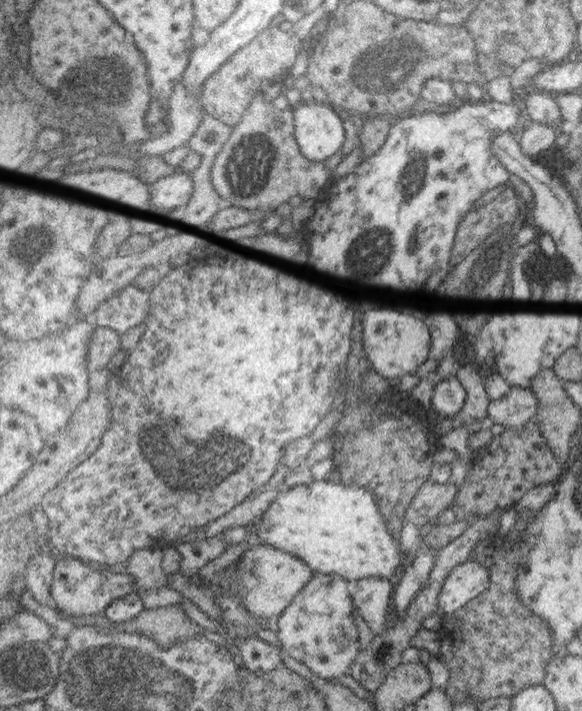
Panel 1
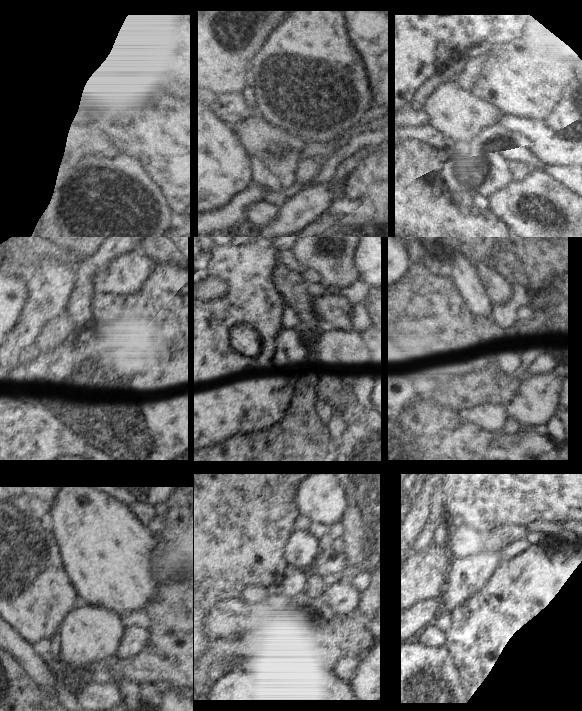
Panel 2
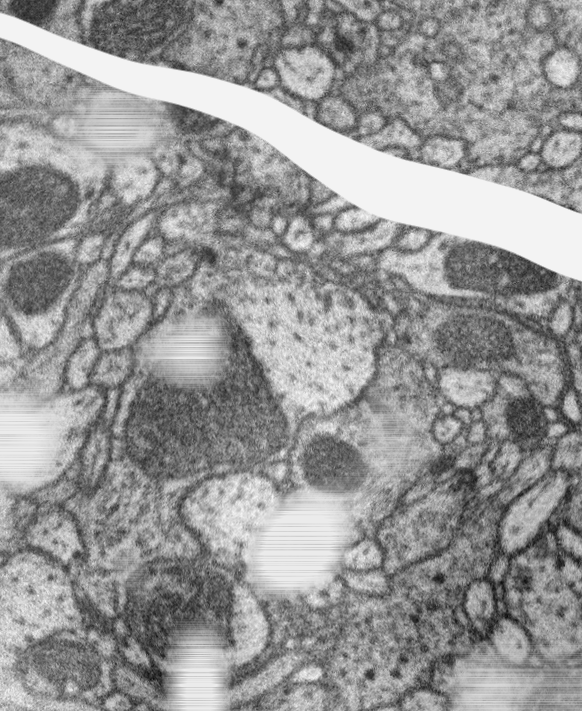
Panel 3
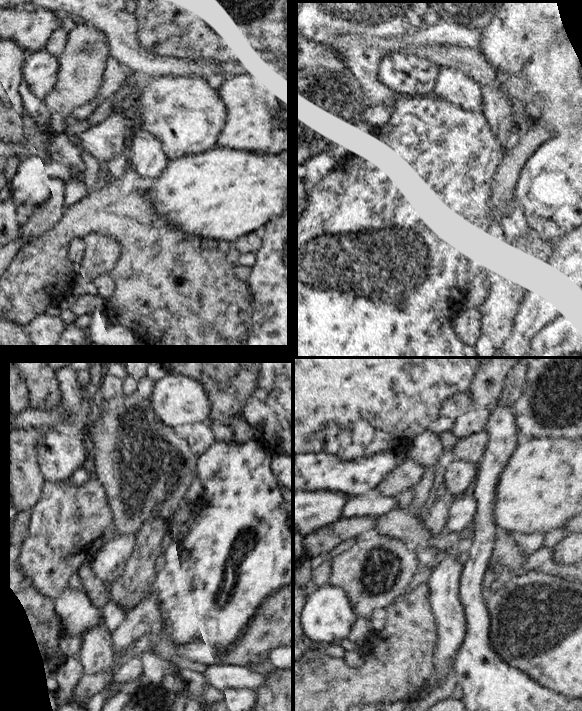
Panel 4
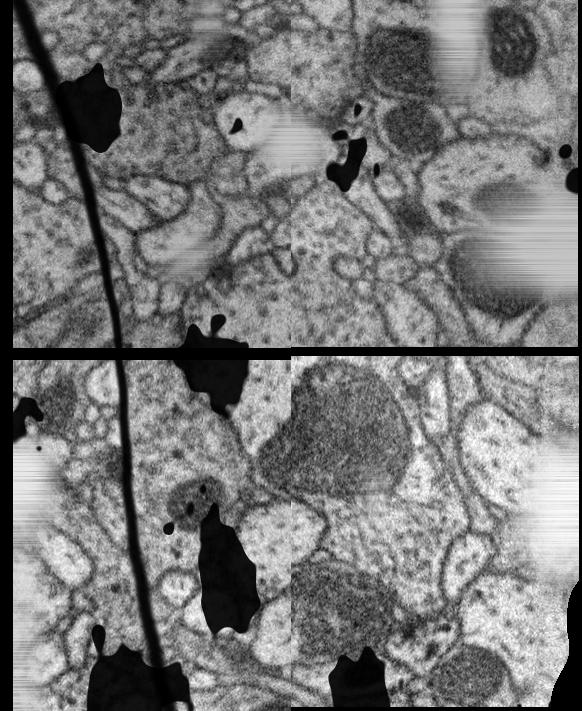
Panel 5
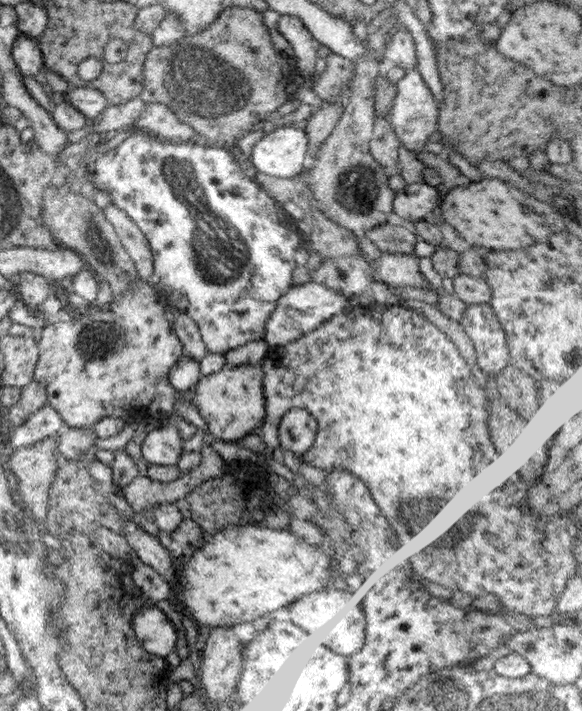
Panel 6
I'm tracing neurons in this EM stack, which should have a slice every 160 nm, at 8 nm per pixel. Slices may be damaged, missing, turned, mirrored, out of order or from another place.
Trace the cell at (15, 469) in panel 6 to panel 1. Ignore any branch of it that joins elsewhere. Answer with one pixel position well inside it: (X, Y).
(558, 418)

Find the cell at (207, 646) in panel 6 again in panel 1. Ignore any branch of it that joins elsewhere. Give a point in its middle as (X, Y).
(374, 598)

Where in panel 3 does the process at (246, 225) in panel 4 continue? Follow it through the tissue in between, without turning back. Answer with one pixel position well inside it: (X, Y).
(240, 519)

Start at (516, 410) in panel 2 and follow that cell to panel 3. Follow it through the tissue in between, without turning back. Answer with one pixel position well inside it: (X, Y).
(564, 147)

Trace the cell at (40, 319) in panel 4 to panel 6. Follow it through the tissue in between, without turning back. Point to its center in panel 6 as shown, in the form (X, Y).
(72, 442)

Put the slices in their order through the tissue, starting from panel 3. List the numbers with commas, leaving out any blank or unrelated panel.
3, 5, 2, 4, 1, 6

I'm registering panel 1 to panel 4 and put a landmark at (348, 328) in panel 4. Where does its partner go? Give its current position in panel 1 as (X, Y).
(222, 380)

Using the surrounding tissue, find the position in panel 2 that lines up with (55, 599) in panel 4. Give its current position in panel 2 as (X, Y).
(543, 448)

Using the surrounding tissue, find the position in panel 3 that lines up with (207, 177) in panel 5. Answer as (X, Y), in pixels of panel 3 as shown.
(353, 132)

